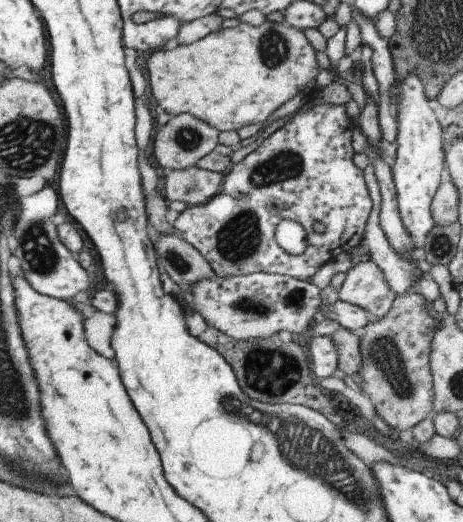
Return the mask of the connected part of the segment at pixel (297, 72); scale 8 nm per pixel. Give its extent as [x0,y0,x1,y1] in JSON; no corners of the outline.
[146,21,320,131]

